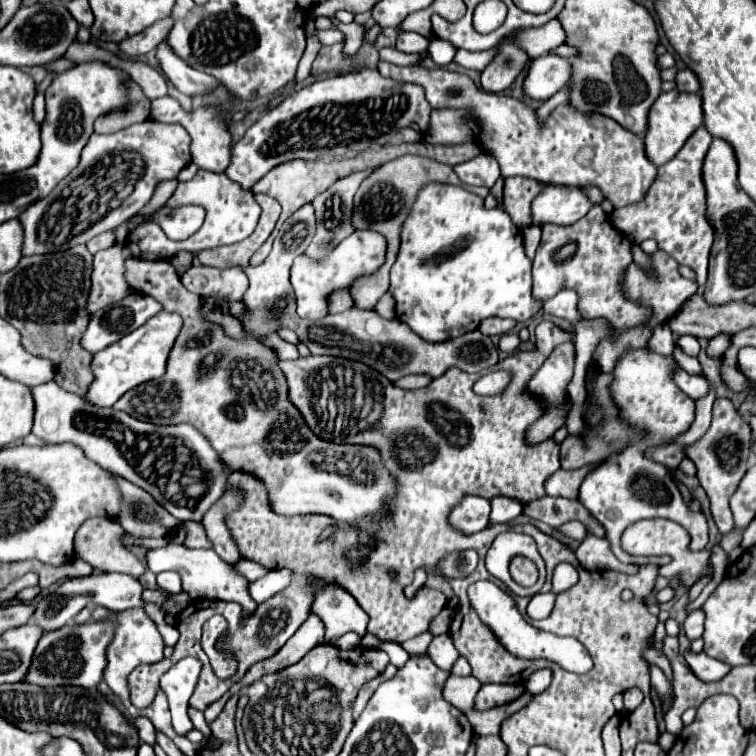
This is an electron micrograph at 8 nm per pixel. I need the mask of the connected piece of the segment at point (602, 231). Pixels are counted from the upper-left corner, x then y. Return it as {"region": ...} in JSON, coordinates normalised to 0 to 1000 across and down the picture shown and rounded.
{"region":[[[783,272],[770,291],[754,299],[720,296],[717,317],[704,349],[706,397],[725,397],[743,381],[757,381],[770,394],[770,415],[775,421],[802,421],[815,437],[847,429],[860,415],[857,407],[847,407],[847,402],[833,399],[820,384],[823,362],[836,347],[833,325],[836,320],[807,296],[804,286],[799,288],[799,278],[794,272]]]}

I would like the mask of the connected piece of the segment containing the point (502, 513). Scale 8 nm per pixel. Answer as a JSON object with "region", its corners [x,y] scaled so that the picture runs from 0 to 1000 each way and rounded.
{"region":[[[656,656],[648,664],[648,696],[653,693],[672,693],[677,690],[685,680],[690,680],[690,667],[685,661],[669,659],[669,656]]]}

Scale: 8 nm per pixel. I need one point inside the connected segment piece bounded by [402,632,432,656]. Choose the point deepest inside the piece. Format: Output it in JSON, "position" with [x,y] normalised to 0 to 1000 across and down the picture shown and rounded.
{"position":[553,853]}

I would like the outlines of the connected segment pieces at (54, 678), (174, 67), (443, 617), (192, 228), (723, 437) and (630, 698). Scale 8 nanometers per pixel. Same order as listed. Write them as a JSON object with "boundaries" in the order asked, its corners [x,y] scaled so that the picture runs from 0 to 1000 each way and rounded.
{"boundaries":[[[[135,820],[135,823],[116,823],[108,828],[87,825],[87,831],[56,839],[50,857],[45,860],[40,889],[29,902],[40,902],[50,907],[124,910],[135,899],[135,889],[140,884],[140,854],[146,852],[148,836],[151,836],[151,825]]],[[[214,56],[209,61],[209,71],[206,74],[212,79],[212,87],[214,87],[214,95],[220,98],[220,103],[246,127],[278,122],[291,111],[283,101],[251,90],[241,77],[235,77],[228,69],[228,63],[220,56]]],[[[587,804],[587,807],[574,817],[569,836],[571,836],[574,841],[593,836],[593,831],[595,831],[595,820],[598,820],[598,812],[601,812],[601,810],[598,810],[598,804]]],[[[214,272],[201,283],[177,286],[169,294],[169,307],[175,307],[175,302],[183,302],[190,294],[206,294],[220,307],[222,315],[246,317],[267,299],[270,286],[272,286],[272,278],[267,272],[235,272],[235,275]]],[[[950,526],[944,532],[939,569],[923,585],[918,585],[907,598],[910,606],[921,614],[921,622],[923,622],[921,630],[939,661],[939,680],[955,706],[963,706],[971,698],[968,677],[963,675],[963,661],[974,651],[979,635],[987,627],[992,590],[995,590],[992,563],[981,556],[981,550],[974,545],[971,534],[963,526]]],[[[828,913],[825,915],[825,939],[836,942],[839,937],[844,937],[852,926],[852,918],[847,913]]]]}

